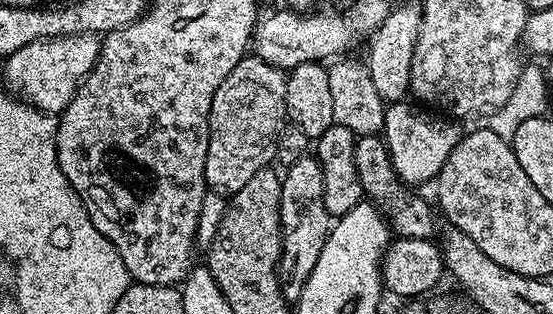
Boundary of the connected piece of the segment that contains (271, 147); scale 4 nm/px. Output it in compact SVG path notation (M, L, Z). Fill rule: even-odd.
M244 56L228 72L224 84L216 88L210 109L210 139L206 153L206 174L204 182L211 191L233 192L244 186L256 172L267 169L275 161L276 140L280 128L287 125L286 116L286 74L272 64L253 56Z

